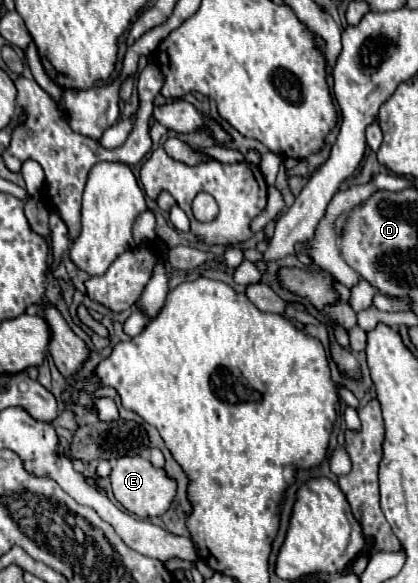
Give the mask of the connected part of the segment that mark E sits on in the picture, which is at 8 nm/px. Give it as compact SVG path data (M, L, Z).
M126 455L118 458L116 466L110 472L110 484L114 498L132 514L138 518L152 518L152 516L162 516L168 508L170 502L176 494L176 482L166 476L164 468L156 470L148 460L140 458L139 455Z

